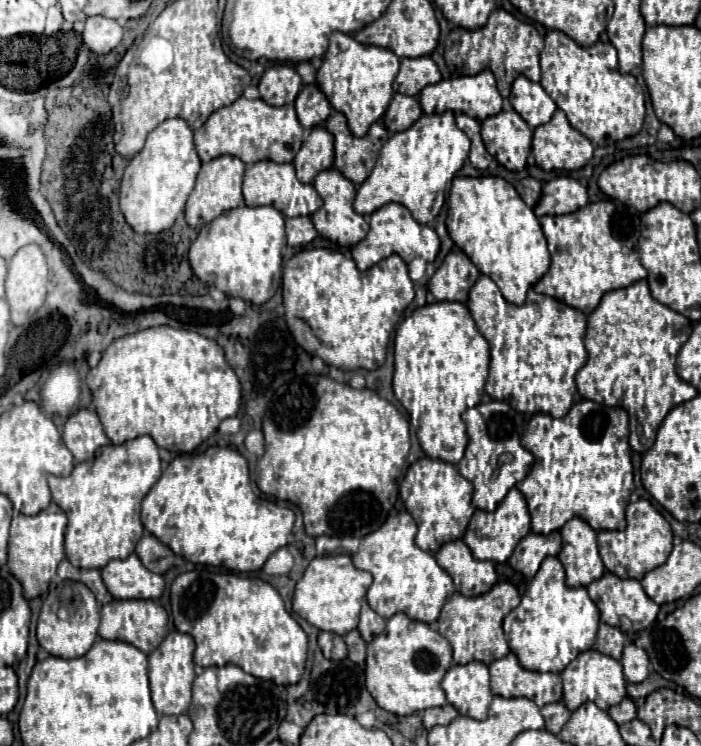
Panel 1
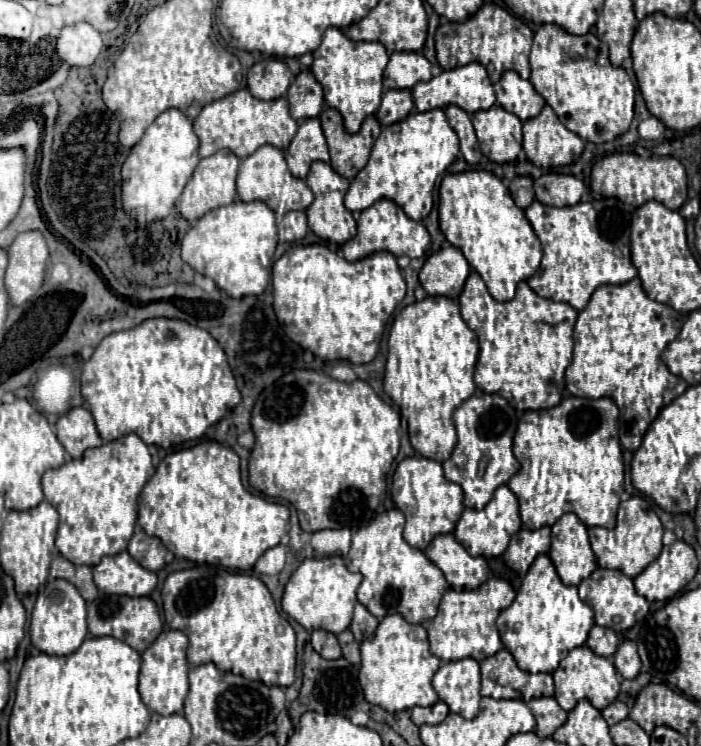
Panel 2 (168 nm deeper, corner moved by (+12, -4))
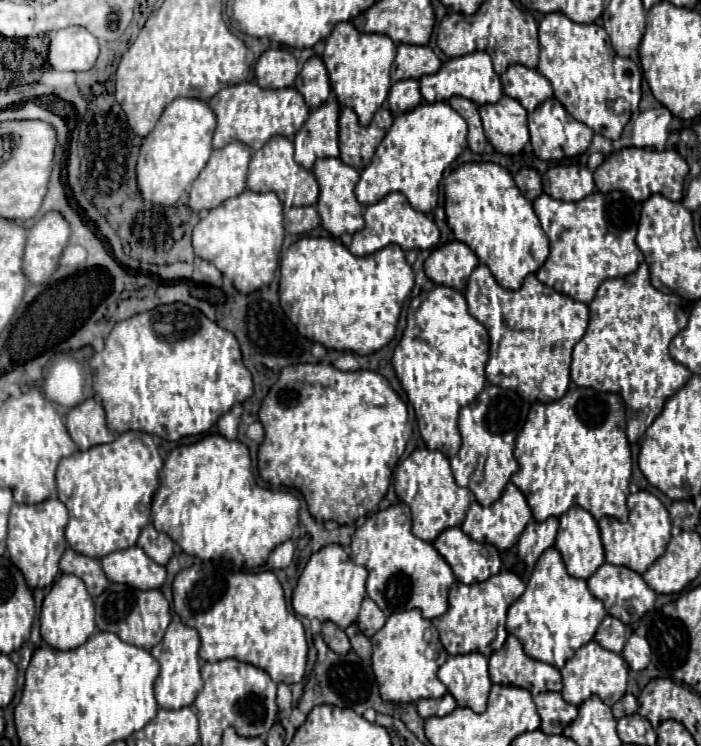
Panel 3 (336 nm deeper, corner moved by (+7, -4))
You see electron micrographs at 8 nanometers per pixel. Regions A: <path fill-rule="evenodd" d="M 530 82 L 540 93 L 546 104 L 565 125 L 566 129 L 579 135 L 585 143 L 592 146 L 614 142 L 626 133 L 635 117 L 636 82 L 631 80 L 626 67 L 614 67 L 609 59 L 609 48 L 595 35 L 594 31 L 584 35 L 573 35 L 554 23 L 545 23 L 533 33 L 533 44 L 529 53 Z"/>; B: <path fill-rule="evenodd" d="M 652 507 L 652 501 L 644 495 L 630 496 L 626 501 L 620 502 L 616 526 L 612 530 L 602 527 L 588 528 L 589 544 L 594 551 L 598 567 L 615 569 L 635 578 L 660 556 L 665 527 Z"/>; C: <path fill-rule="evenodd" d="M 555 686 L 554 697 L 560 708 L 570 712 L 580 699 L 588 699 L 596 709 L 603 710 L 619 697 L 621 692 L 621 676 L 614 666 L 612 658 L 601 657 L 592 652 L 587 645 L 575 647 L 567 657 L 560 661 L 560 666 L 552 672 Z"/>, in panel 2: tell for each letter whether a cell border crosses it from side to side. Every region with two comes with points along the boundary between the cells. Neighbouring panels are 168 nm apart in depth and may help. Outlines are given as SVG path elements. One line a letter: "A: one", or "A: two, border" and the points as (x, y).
A: one
B: one
C: one

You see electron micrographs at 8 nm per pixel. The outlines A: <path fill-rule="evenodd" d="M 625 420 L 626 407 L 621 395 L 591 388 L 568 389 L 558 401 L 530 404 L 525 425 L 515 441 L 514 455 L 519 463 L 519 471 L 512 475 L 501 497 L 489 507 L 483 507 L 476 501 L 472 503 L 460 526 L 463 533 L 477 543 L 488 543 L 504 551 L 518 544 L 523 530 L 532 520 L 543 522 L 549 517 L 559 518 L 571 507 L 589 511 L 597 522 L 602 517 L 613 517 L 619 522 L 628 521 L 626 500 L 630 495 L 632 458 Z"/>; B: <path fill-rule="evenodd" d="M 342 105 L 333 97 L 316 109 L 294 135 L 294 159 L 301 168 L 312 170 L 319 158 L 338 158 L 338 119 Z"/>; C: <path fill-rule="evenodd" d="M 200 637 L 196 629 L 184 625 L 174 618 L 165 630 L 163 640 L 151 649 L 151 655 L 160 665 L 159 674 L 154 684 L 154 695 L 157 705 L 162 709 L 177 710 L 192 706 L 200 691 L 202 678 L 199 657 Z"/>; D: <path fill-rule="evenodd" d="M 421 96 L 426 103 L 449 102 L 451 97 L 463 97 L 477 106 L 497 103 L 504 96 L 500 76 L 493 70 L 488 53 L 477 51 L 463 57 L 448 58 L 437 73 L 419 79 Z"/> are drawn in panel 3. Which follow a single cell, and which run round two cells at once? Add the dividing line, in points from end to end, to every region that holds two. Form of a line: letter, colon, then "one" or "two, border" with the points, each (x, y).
A: two, border (510, 482), (524, 496), (530, 508), (532, 519)
B: one
C: one
D: one

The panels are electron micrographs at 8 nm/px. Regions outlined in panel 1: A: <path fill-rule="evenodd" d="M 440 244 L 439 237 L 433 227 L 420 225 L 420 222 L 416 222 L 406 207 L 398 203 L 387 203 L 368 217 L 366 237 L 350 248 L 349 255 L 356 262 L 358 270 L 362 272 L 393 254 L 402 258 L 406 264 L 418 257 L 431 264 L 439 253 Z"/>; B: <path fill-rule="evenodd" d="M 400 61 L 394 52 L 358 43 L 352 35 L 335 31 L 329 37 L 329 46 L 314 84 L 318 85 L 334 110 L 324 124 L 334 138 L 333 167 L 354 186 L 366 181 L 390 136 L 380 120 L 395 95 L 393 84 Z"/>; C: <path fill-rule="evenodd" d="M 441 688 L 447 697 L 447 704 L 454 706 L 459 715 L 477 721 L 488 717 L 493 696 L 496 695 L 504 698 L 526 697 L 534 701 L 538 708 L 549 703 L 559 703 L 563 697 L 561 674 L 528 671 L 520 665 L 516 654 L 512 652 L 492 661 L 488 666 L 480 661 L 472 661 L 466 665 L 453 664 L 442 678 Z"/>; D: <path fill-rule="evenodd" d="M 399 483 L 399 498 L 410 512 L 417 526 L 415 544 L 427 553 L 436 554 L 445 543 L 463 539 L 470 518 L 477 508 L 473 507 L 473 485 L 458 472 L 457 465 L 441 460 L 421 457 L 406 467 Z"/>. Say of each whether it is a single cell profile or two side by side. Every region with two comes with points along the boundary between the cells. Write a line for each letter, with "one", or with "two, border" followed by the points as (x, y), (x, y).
A: one
B: two, border (334, 111), (345, 117), (347, 128), (353, 136), (362, 136), (374, 122), (379, 121)
C: two, border (487, 666), (489, 688), (493, 695)
D: one

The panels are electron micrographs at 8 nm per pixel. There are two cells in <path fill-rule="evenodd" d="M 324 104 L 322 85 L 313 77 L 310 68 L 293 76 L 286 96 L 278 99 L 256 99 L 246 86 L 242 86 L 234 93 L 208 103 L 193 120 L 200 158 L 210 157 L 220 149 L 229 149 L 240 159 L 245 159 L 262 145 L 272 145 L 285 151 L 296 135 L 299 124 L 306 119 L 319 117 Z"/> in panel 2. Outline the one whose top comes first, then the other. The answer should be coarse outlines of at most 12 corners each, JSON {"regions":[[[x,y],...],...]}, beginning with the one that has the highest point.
{"regions":[[[310,68],[293,76],[286,92],[299,123],[321,115],[323,88]],[[246,86],[193,120],[200,158],[262,145],[285,151],[299,124],[286,96]]]}

